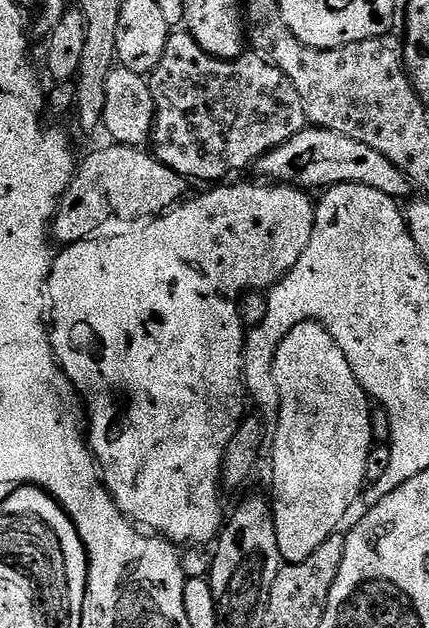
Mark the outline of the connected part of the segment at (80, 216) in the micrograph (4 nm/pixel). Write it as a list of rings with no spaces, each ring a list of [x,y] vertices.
[[[115,142],[109,145],[109,148],[100,148],[97,152],[90,153],[85,160],[83,157],[79,161],[76,176],[70,182],[52,219],[51,229],[55,241],[65,238],[64,226],[67,222],[132,226],[137,222],[147,222],[157,216],[163,216],[189,195],[189,181],[170,170],[170,166],[157,160],[151,151]]]

